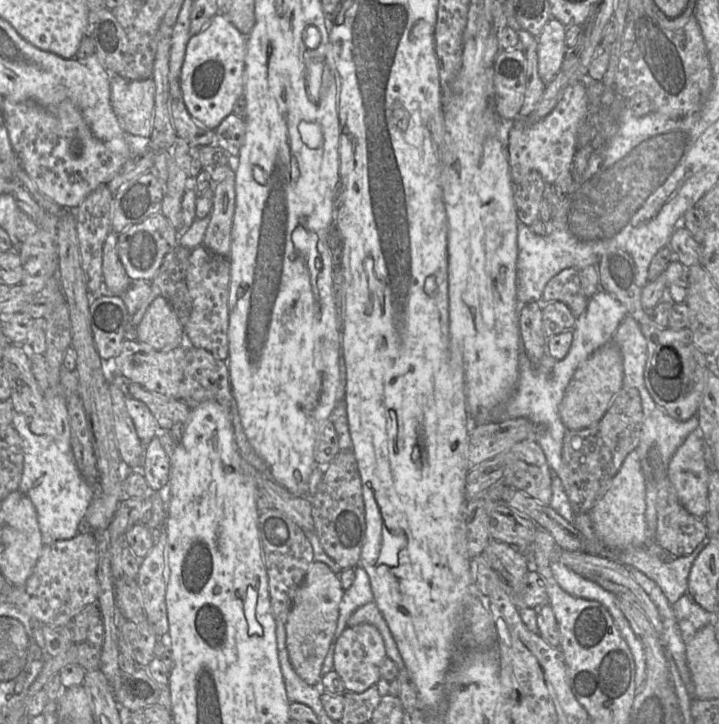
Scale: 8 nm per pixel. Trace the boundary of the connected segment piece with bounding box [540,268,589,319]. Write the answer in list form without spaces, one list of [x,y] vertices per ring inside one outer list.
[[[566,268],[549,280],[540,302],[543,305],[545,302],[553,301],[566,304],[576,319],[585,312],[589,298],[582,290],[579,270]]]

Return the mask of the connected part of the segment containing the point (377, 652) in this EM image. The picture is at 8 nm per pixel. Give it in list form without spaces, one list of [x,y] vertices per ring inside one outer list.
[[[371,624],[347,627],[338,638],[334,650],[334,671],[341,677],[345,691],[362,693],[381,679],[380,668],[386,657],[383,638]]]

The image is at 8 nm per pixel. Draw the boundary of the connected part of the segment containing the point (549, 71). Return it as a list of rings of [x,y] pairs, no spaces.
[[[551,17],[537,37],[538,73],[547,84],[561,70],[564,54],[566,26]]]

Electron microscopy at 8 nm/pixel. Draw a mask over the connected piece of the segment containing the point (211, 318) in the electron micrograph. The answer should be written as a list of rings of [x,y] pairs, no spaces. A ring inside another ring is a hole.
[[[203,245],[191,250],[186,285],[192,298],[192,311],[183,327],[187,344],[209,351],[220,360],[228,358],[230,260]]]

